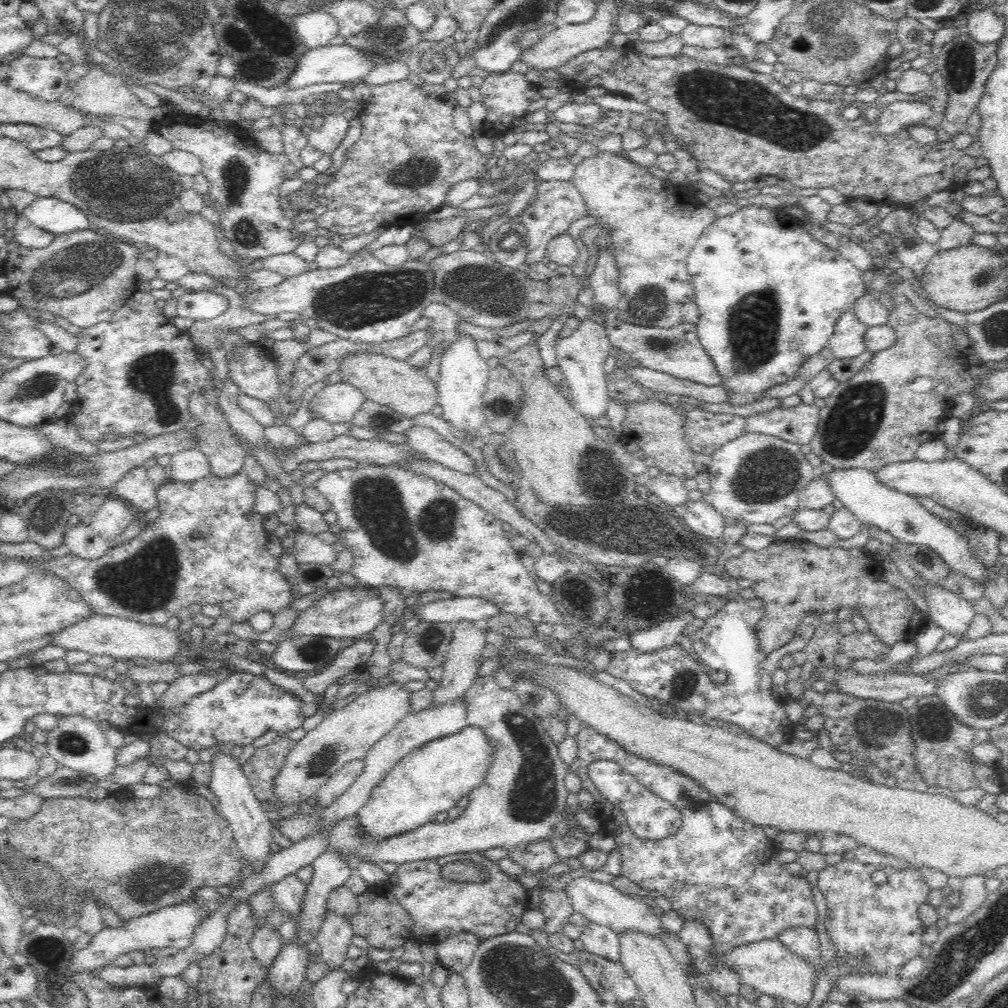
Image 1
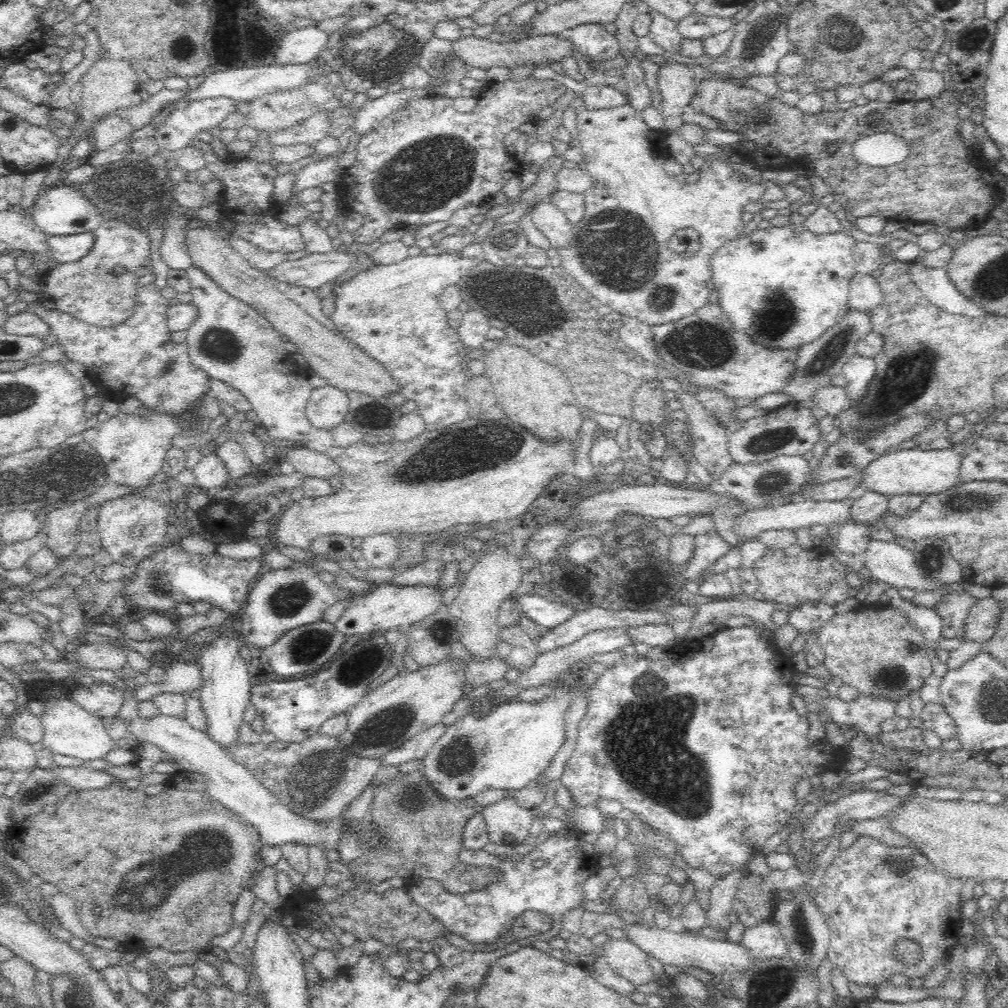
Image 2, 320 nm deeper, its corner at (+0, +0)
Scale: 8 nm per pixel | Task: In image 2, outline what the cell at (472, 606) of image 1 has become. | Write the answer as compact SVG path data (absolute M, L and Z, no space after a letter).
M522 595L517 601L517 606L524 616L538 622L540 626L546 626L546 630L567 623L576 614L572 608L550 602L542 596Z

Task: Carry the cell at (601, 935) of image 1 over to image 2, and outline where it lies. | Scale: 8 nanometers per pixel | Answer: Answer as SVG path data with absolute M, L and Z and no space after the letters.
M610 939L599 949L599 955L620 976L623 976L635 987L640 986L640 984L648 984L657 979L653 976L652 969L650 969L649 955L628 939Z

